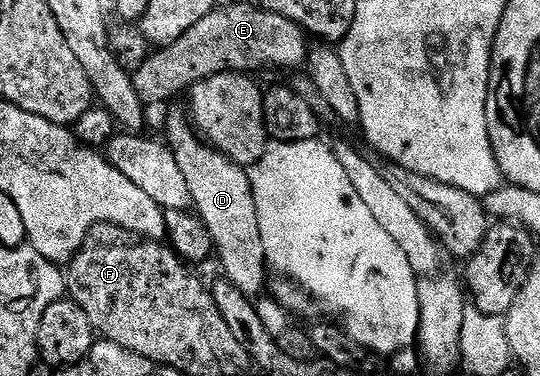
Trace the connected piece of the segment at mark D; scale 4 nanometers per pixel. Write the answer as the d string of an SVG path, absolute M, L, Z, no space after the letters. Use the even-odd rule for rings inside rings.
M179 114L170 116L167 122L167 144L174 152L174 160L180 171L184 173L195 212L206 224L213 240L224 277L248 298L256 297L264 291L267 261L264 245L261 244L250 173L226 154L207 145L198 136L192 123L184 118Z

